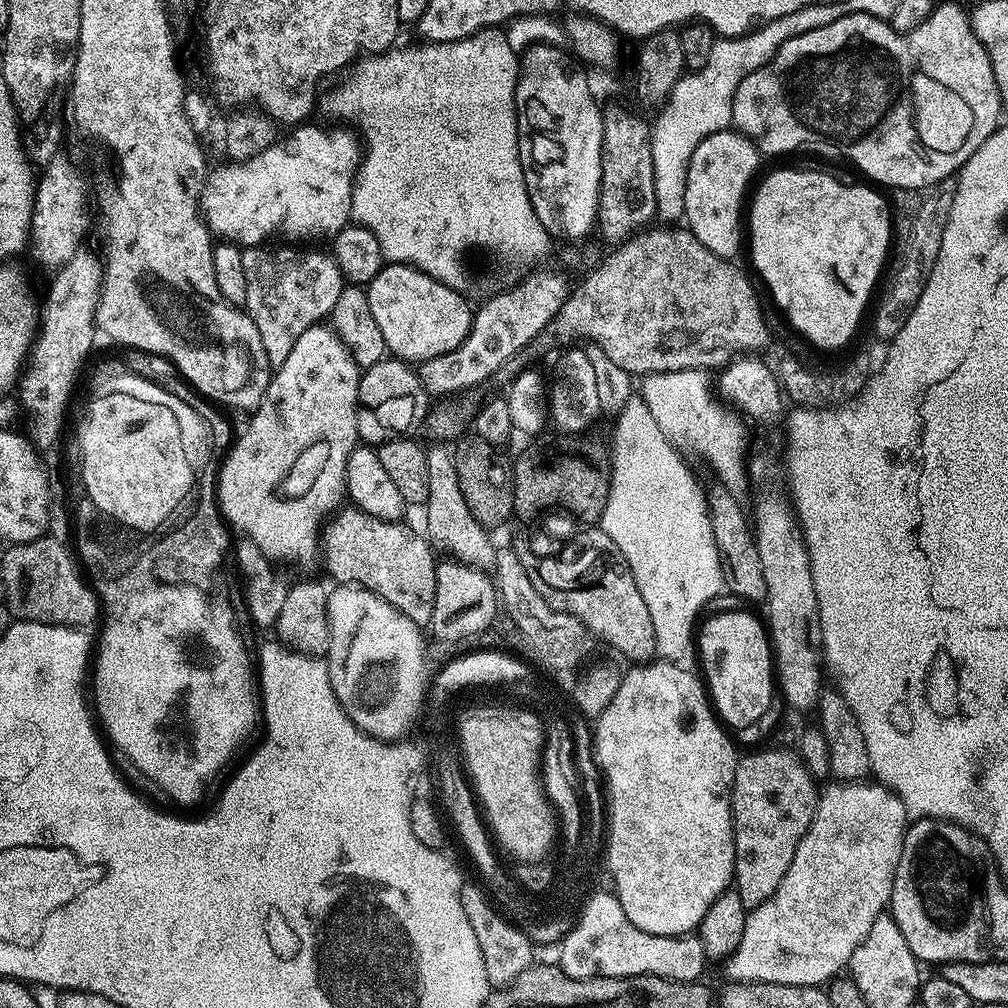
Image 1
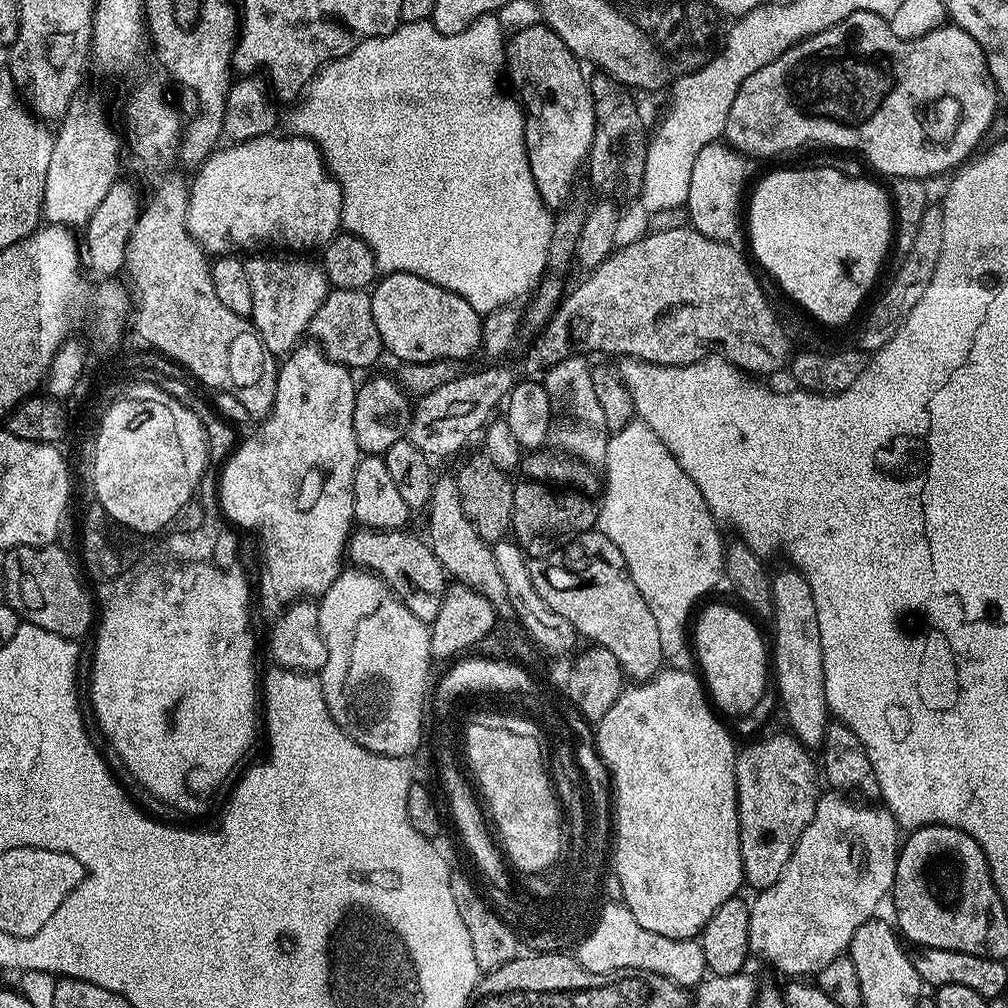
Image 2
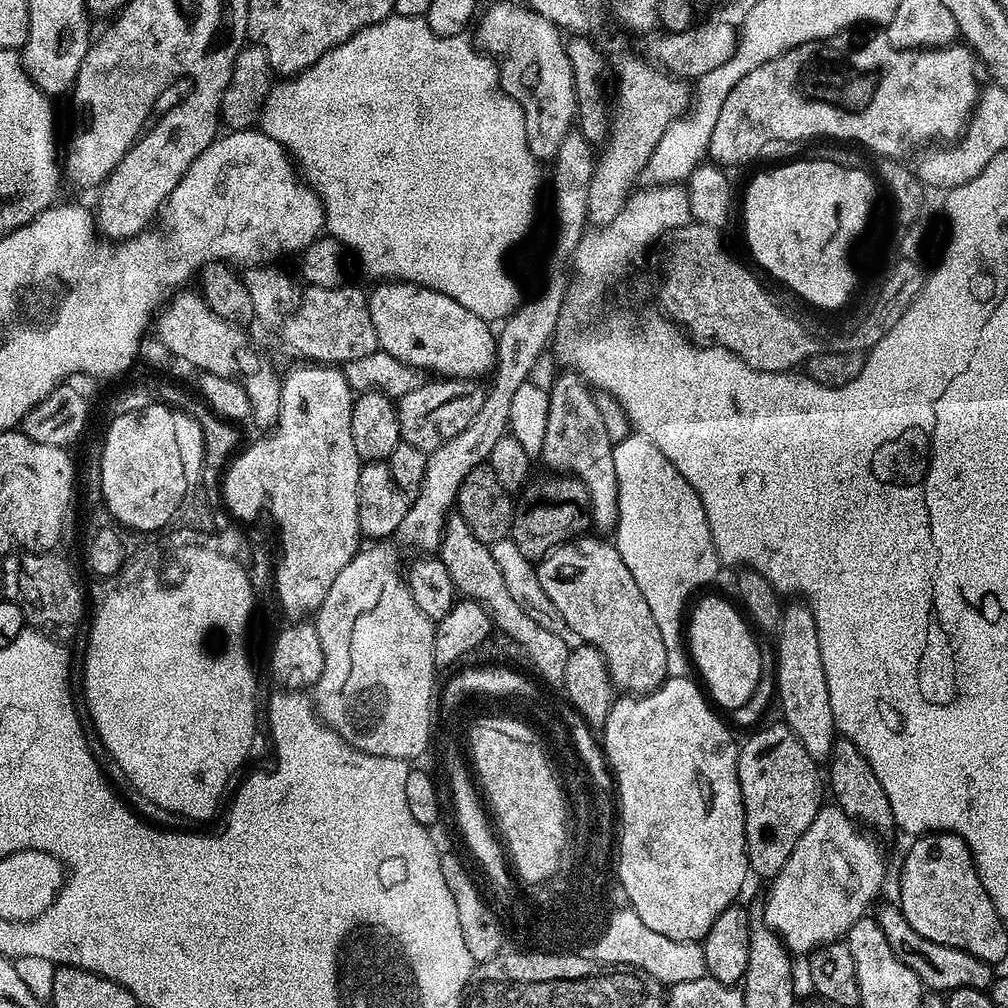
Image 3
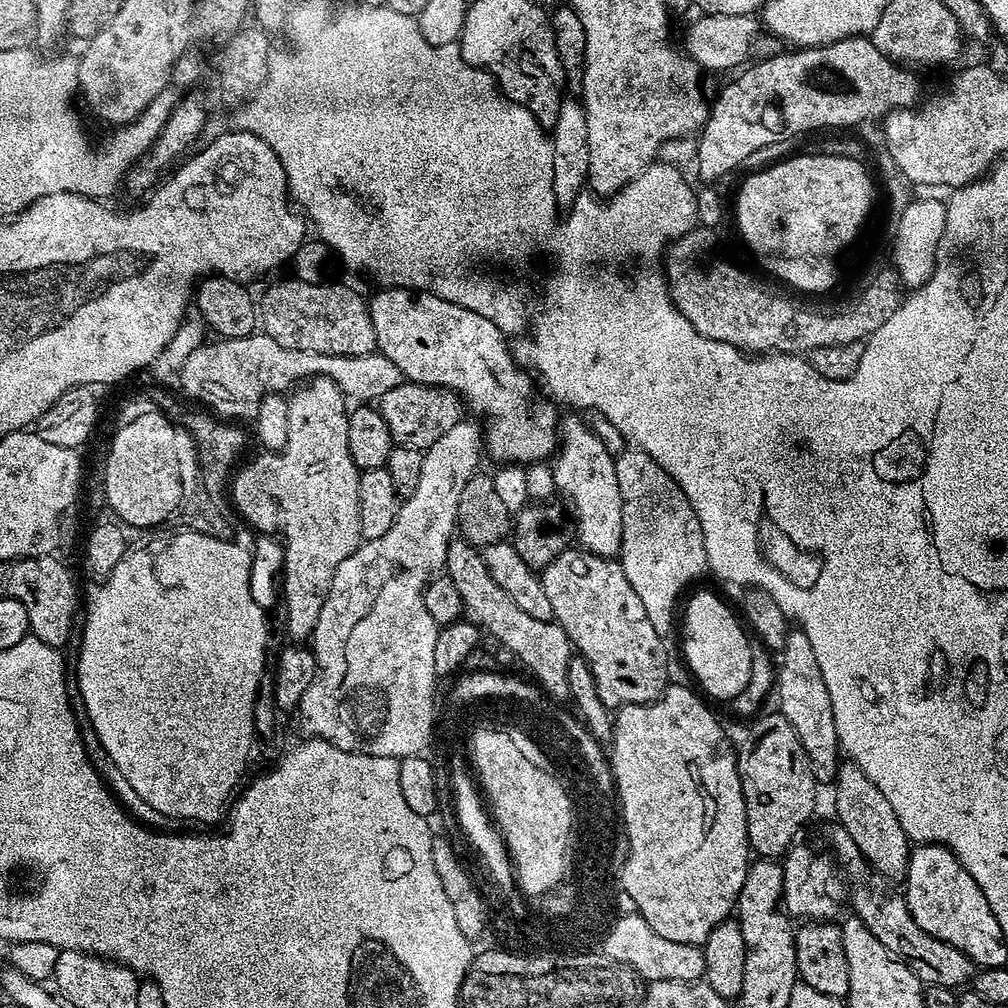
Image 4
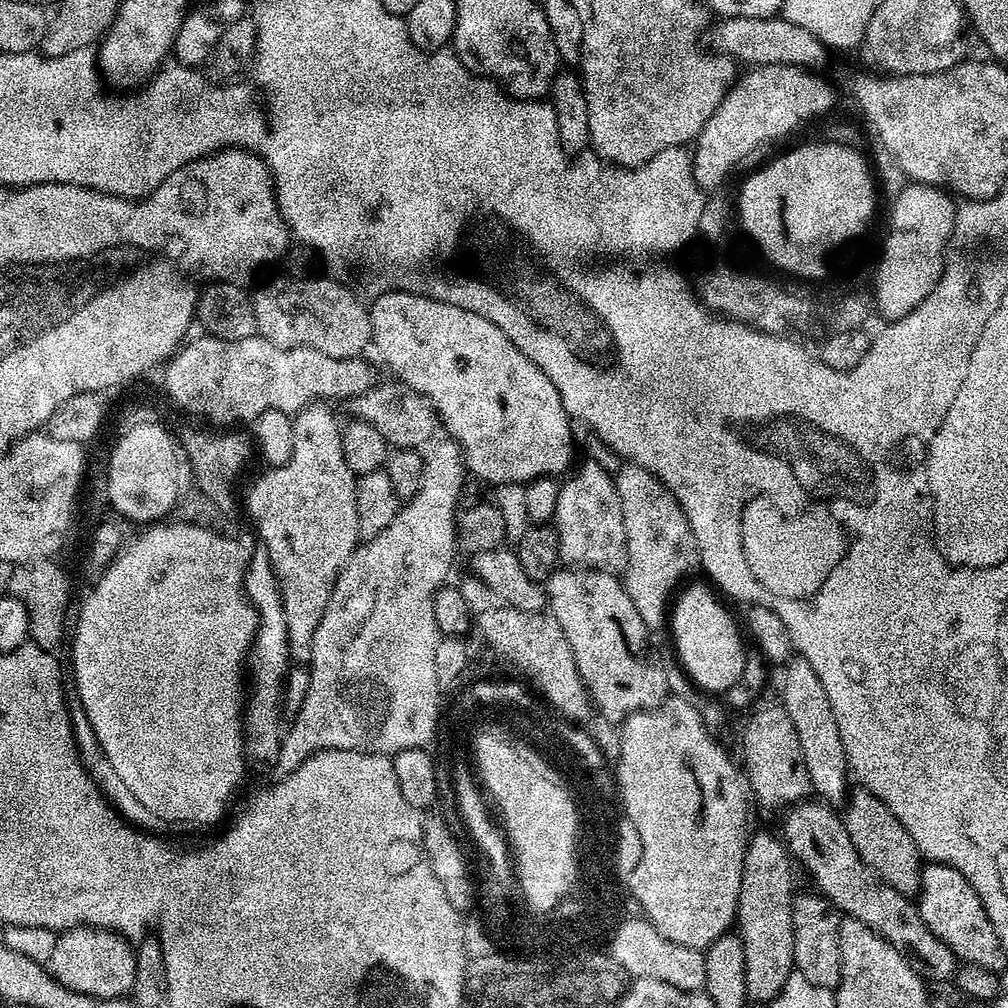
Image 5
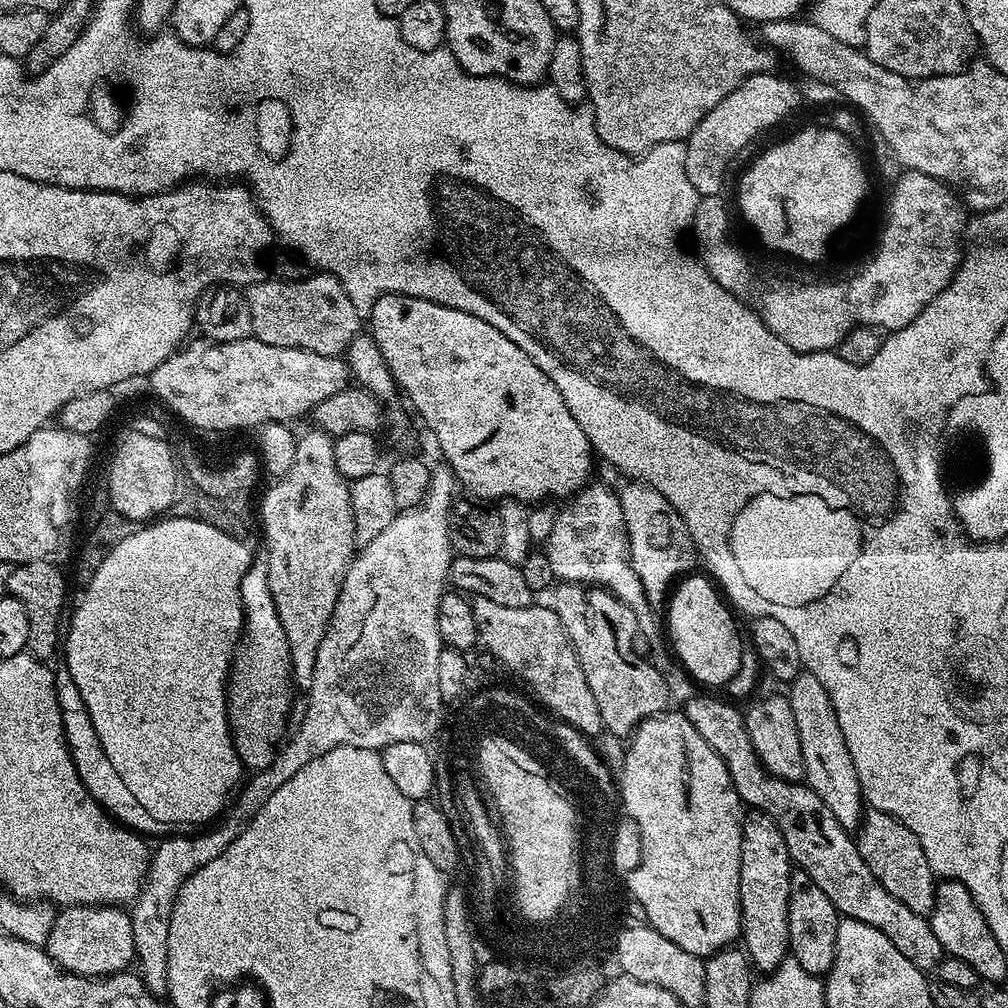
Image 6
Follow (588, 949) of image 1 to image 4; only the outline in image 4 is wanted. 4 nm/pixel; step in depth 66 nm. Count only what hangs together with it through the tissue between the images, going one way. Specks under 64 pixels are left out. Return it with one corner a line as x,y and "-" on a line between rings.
639,914
619,917
604,937
602,947
603,955
628,964
648,982
673,980
690,984
704,975
704,949
701,945
670,942
670,938
662,938
662,934
654,934
654,930

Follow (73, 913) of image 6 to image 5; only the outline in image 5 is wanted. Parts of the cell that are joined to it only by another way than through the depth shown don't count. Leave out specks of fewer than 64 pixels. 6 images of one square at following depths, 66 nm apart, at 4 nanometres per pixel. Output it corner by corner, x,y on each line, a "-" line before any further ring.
87,925
59,933
47,965
49,973
62,987
100,1000
121,999
129,995
137,976
133,945
117,932

